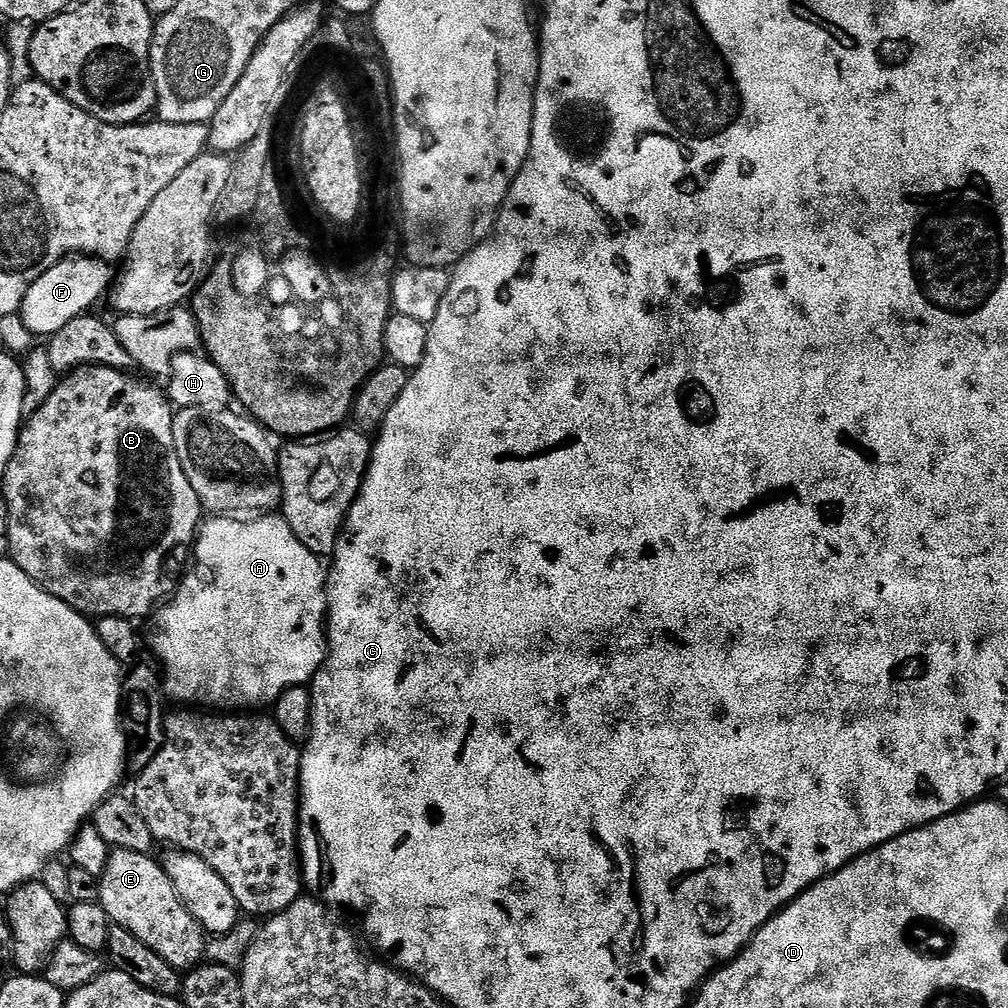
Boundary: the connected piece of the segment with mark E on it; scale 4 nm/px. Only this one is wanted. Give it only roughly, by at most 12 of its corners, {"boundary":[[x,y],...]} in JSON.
{"boundary":[[111,849],[100,899],[113,925],[177,970],[206,933],[159,859]]}

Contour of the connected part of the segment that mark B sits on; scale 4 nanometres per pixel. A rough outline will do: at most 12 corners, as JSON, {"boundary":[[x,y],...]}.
{"boundary":[[88,364],[23,421],[8,556],[151,617],[202,505],[173,405]]}

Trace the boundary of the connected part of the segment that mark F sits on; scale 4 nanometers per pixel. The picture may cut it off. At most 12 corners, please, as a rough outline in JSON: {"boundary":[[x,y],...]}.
{"boundary":[[94,256],[47,268],[18,315],[51,338],[109,295],[114,268]]}

